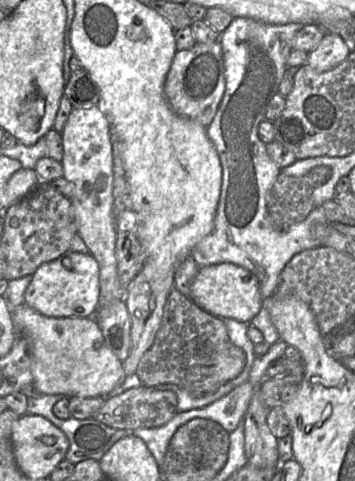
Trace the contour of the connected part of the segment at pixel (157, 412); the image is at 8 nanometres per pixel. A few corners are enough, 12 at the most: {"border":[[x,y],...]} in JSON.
{"border":[[139,386],[105,398],[93,419],[159,427],[177,413],[171,391]]}

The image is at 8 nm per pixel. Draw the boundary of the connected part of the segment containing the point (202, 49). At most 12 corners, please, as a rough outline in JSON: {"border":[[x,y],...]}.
{"border":[[219,40],[176,51],[164,94],[208,127],[224,90]]}

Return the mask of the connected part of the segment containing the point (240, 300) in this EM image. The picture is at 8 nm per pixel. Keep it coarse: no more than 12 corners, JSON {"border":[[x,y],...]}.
{"border":[[232,263],[199,268],[189,297],[249,323],[263,305],[256,276]]}

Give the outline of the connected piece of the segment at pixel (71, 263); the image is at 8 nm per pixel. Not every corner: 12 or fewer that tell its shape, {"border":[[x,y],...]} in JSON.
{"border":[[68,250],[43,263],[25,304],[47,317],[99,306],[95,258]]}

